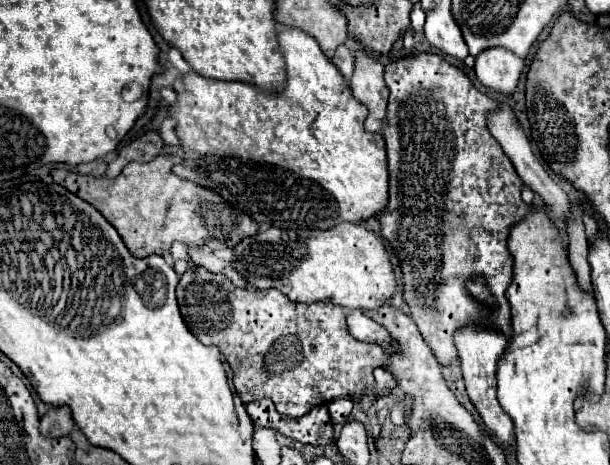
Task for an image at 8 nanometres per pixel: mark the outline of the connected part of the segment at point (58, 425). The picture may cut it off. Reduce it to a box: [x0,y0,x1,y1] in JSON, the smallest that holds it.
[41,406,75,438]

